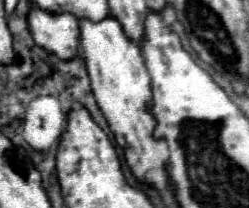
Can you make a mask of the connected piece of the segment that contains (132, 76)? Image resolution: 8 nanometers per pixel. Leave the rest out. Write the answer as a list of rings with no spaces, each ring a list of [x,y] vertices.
[[[108,16],[102,22],[80,20],[80,50],[88,68],[96,102],[108,122],[110,132],[114,134],[116,144],[124,152],[124,160],[132,176],[158,192],[172,190],[172,182],[166,174],[166,162],[170,158],[168,146],[162,142],[162,138],[154,138],[156,122],[150,114],[152,86],[140,48],[126,38],[120,22]]]

